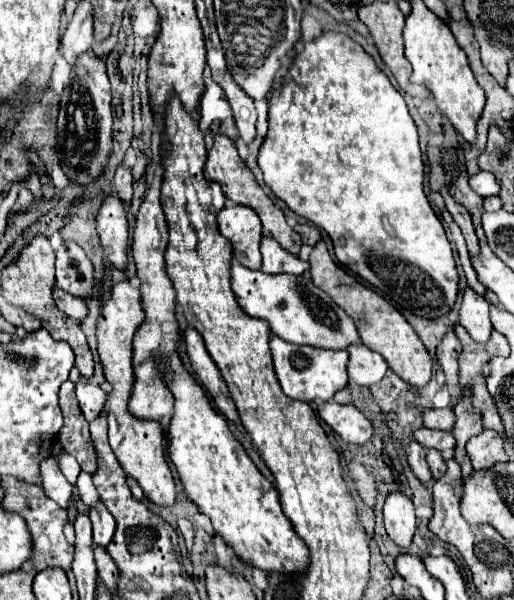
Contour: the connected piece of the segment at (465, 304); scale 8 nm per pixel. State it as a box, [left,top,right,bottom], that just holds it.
[458,287,492,343]

